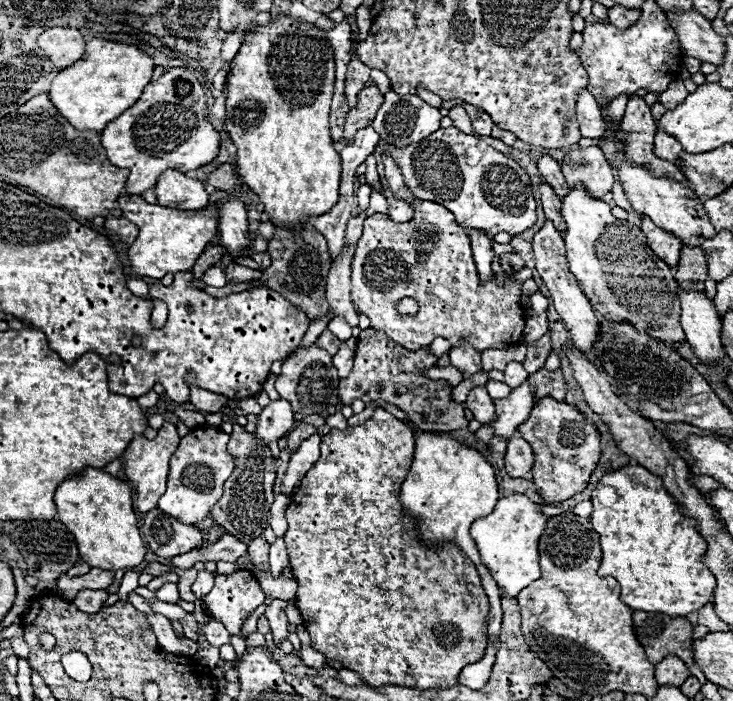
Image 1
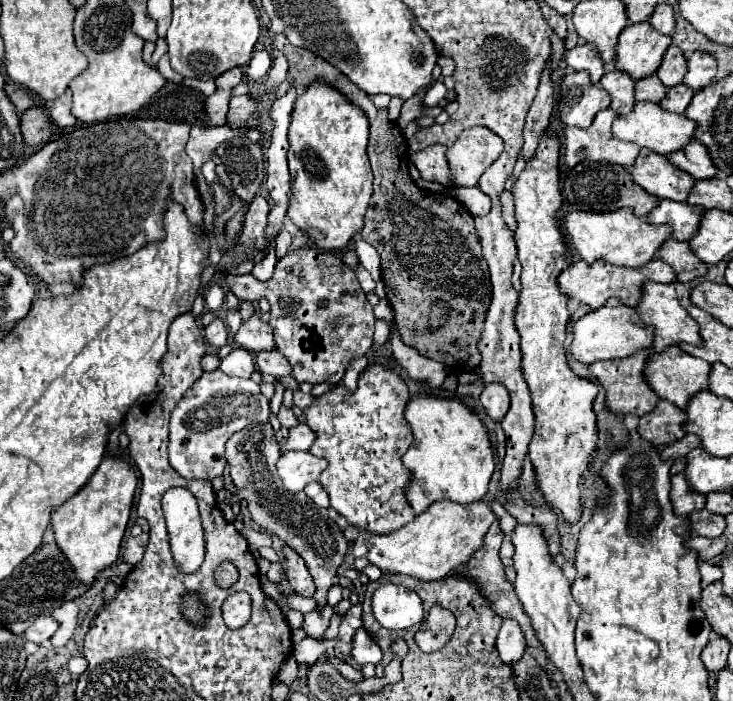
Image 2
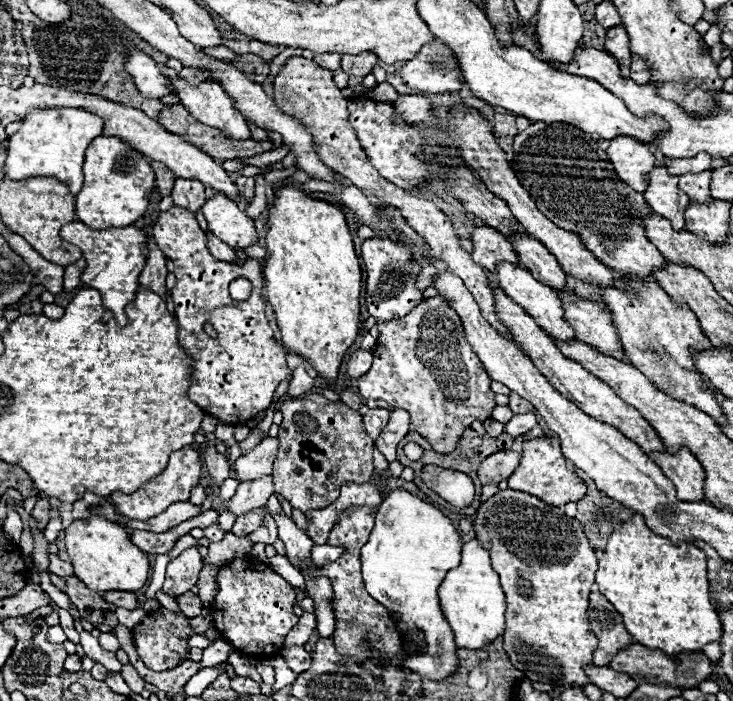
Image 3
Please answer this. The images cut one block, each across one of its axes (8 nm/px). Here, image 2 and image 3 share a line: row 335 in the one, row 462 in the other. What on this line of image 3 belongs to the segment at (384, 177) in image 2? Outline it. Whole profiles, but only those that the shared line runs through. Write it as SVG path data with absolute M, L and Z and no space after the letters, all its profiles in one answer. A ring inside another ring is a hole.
M468 428L468 430L464 430L464 434L462 434L462 438L460 438L460 442L458 442L458 446L456 446L456 450L452 452L452 454L438 454L438 452L434 452L432 450L432 446L420 436L420 434L416 434L416 432L408 432L406 436L404 436L404 440L398 444L398 462L402 462L404 466L410 466L412 470L414 470L414 484L420 488L420 492L424 492L434 504L438 504L440 502L440 498L432 498L430 496L430 490L422 484L422 482L418 482L418 476L420 476L420 470L422 470L422 466L426 466L426 464L436 464L436 466L442 466L442 468L450 468L450 470L460 470L460 472L466 472L472 480L474 480L474 485L476 488L476 495L474 498L474 502L472 502L472 506L468 506L468 508L454 508L454 506L450 506L450 504L440 504L442 508L446 508L446 510L450 510L450 512L456 512L456 514L460 514L462 518L470 518L478 508L480 508L481 502L481 488L482 484L478 479L477 470L478 466L480 466L480 462L484 460L484 458L488 458L490 454L494 454L494 452L498 452L498 450L506 450L506 448L512 448L512 442L514 442L514 438L512 436L508 436L506 432L504 434L500 434L498 438L492 438L492 436L480 436L478 432L474 432L472 428ZM408 442L418 442L422 448L424 448L424 454L422 454L422 458L420 460L416 460L416 462L412 462L412 460L408 460L406 456L404 456L404 452L402 452L402 448L408 444Z

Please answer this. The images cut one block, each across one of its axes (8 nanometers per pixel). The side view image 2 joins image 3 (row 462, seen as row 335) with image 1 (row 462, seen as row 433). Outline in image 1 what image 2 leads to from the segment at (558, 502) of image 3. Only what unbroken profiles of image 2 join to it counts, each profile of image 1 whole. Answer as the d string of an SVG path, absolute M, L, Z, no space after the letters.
M542 398L532 408L532 414L528 416L528 420L518 430L522 432L522 438L534 450L536 460L534 460L534 468L532 468L532 482L536 484L538 494L544 500L564 502L564 500L572 498L574 494L580 494L586 488L586 484L590 480L590 474L592 474L592 470L596 468L596 464L600 460L600 434L592 424L586 422L586 418L574 406L570 406L566 402L556 402L552 398Z

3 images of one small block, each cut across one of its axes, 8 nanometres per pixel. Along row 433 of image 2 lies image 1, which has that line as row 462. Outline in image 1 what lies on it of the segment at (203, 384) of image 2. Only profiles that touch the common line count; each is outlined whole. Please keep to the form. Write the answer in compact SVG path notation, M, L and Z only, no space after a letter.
M200 426L186 434L178 450L170 458L170 476L164 496L158 500L158 508L170 514L182 524L202 522L224 492L224 482L234 470L234 458L228 454L229 435L216 426Z

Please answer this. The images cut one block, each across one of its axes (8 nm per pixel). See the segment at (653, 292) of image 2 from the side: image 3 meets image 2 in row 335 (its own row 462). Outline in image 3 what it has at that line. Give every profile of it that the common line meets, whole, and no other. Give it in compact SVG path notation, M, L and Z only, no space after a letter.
M678 448L676 452L650 452L648 458L654 460L674 484L678 500L704 500L704 468L690 450Z

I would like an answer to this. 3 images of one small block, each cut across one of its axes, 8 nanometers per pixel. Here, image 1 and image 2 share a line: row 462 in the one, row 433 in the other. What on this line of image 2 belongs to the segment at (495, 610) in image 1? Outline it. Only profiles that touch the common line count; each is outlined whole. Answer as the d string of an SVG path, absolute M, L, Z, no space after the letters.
M432 394L410 396L404 414L414 436L414 442L402 458L404 466L412 472L406 498L414 512L424 512L426 504L436 500L452 500L460 504L478 502L488 492L488 482L494 472L492 442L480 416L464 402Z

